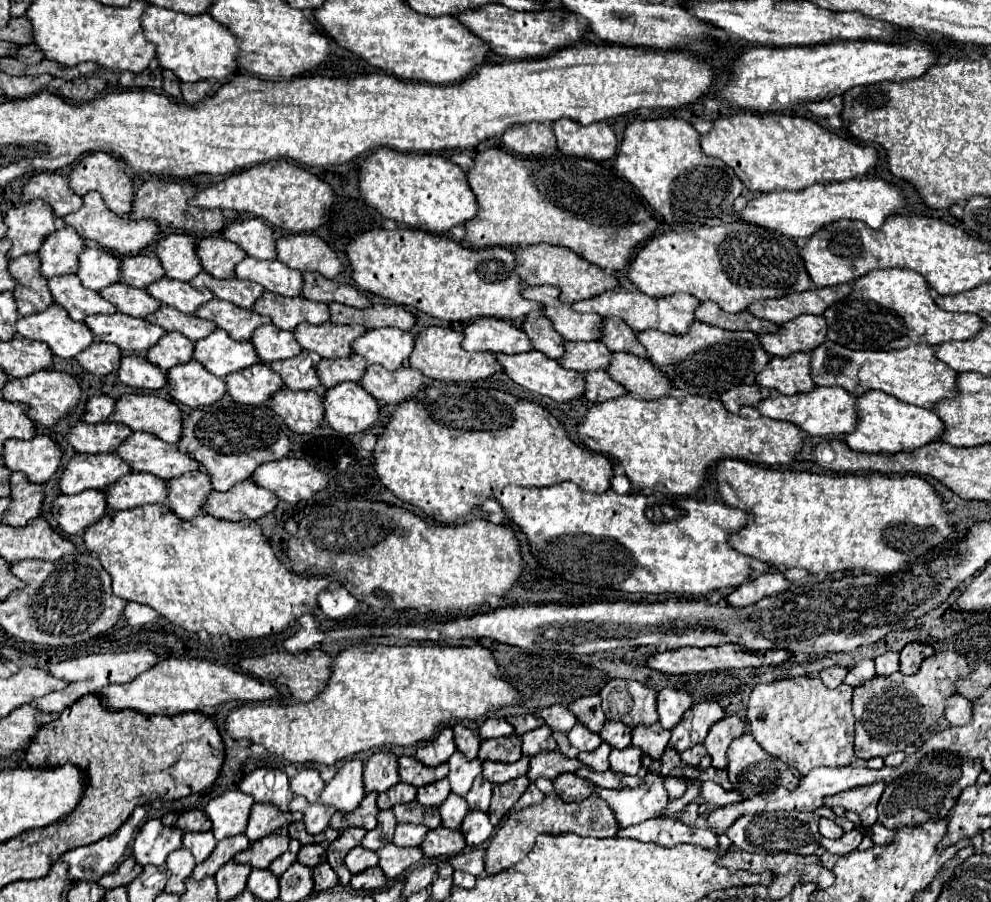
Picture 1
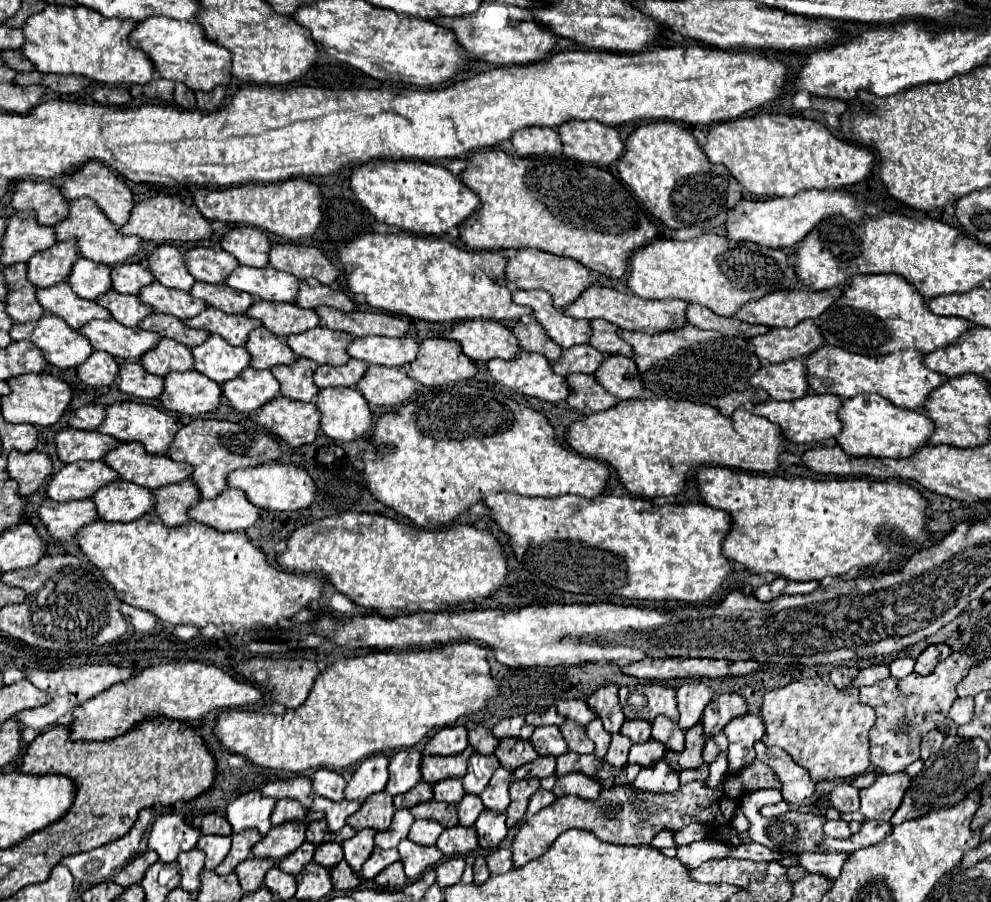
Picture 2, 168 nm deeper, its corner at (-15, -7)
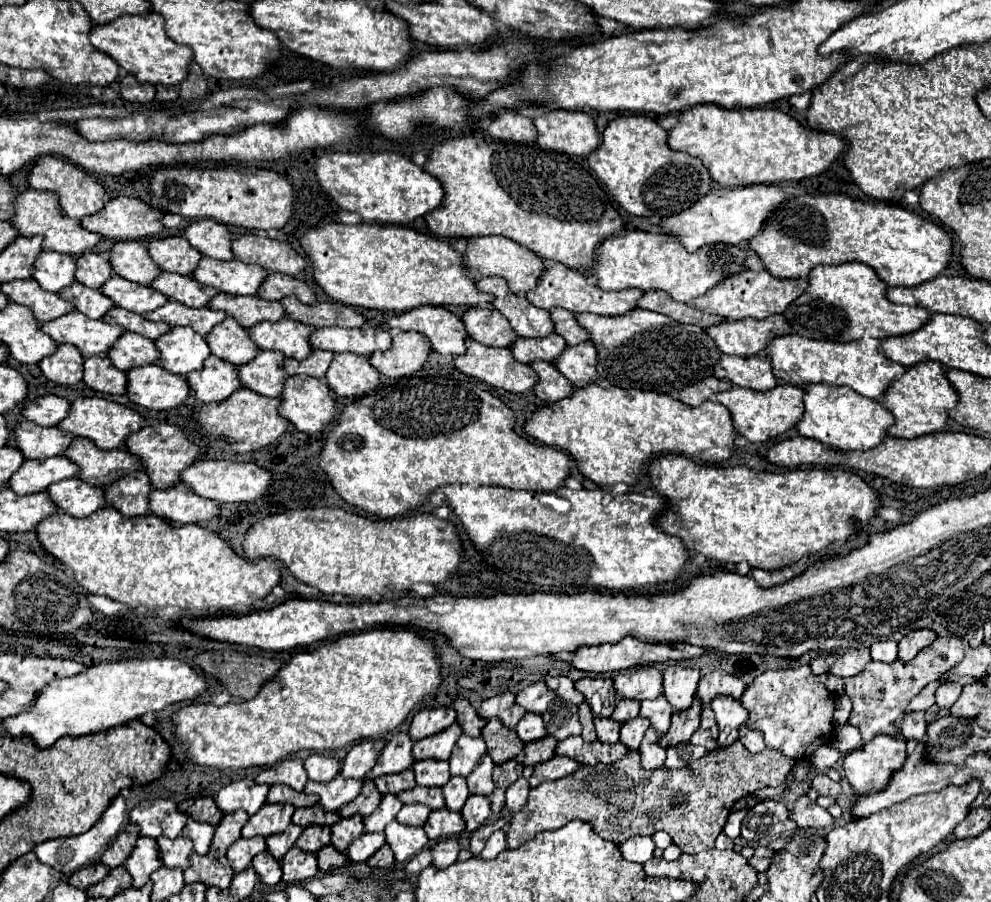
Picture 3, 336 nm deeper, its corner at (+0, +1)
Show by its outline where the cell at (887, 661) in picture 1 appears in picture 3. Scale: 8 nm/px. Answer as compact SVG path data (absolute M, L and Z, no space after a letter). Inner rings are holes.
M879 640L871 646L871 656L877 662L893 662L897 660L897 642L895 640Z

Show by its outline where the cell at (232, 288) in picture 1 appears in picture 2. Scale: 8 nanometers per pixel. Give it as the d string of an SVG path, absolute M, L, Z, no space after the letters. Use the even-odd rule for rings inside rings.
M196 282L190 290L190 296L200 298L208 306L222 310L226 314L244 314L246 308L254 302L254 298L248 296L246 292L236 292L226 284L206 284L206 282Z

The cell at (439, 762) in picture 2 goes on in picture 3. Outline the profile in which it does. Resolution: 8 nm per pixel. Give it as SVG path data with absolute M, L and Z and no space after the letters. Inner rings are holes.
M451 724L449 730L439 732L437 736L429 736L421 742L415 742L413 746L415 762L417 760L449 760L451 750L461 734L463 734L461 728L457 724Z

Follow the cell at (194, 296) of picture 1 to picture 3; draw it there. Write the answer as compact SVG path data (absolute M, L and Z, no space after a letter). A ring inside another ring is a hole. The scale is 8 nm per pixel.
M113 276L113 280L105 282L101 292L109 296L117 306L127 308L137 314L147 314L153 312L155 308L163 306L169 302L169 298L149 286L133 284L131 280L125 280L121 276Z

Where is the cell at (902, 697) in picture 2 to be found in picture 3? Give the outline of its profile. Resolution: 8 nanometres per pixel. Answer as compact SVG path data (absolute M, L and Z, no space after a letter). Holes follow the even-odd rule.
M945 636L937 638L931 646L921 650L909 664L903 664L901 660L895 660L891 664L871 662L861 674L847 678L845 694L853 702L849 724L859 728L863 744L867 744L879 734L899 736L901 734L899 722L905 718L911 698L915 698L931 680L937 680L943 672L949 672L953 664L959 664L961 656L965 656L965 644L957 636Z

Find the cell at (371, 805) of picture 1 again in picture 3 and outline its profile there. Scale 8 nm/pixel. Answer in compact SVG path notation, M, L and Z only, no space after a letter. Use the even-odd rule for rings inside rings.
M365 778L359 796L357 796L351 804L345 804L345 808L357 808L357 810L339 810L339 814L341 814L343 818L349 818L349 816L353 816L353 814L359 814L359 816L365 818L365 816L369 816L369 814L379 806L379 802L381 802L381 794L377 792L373 780Z

